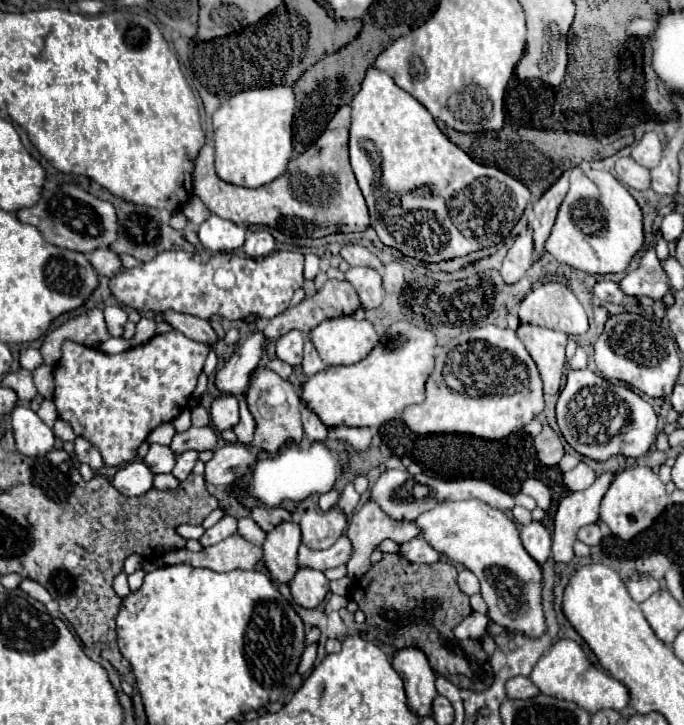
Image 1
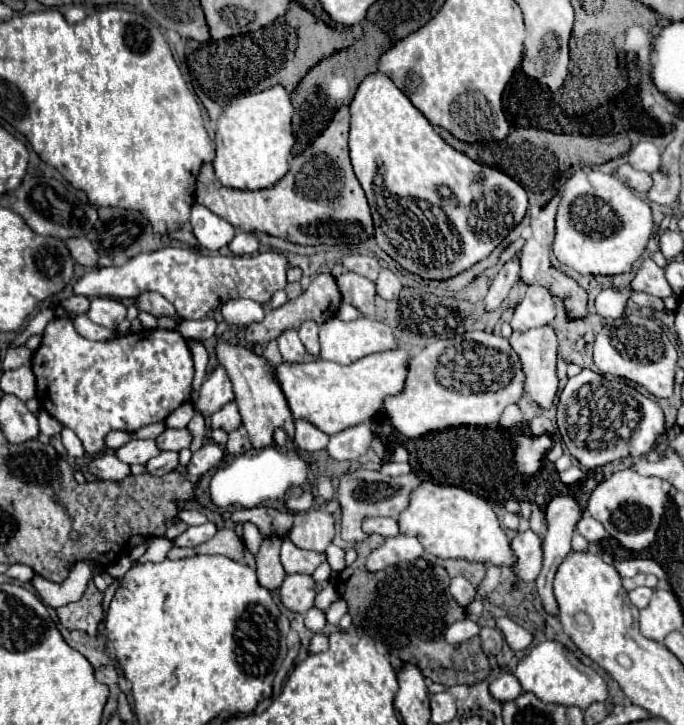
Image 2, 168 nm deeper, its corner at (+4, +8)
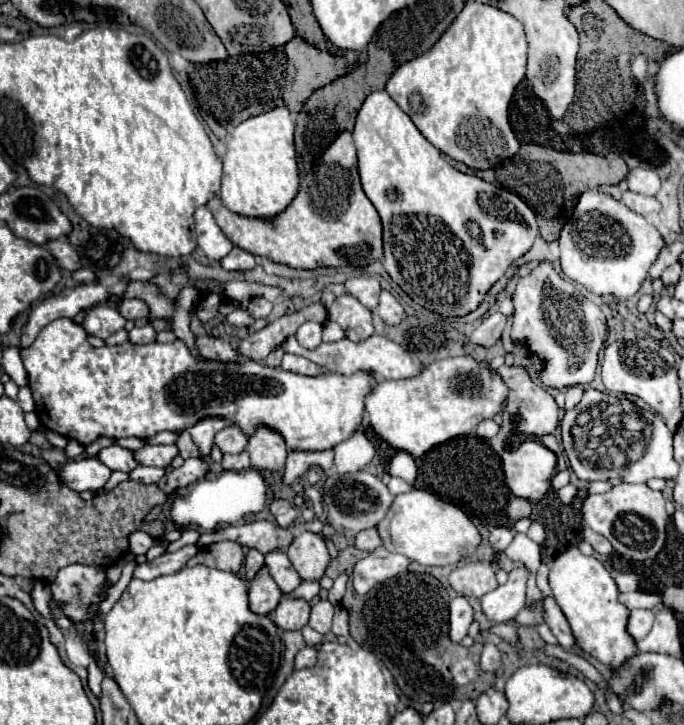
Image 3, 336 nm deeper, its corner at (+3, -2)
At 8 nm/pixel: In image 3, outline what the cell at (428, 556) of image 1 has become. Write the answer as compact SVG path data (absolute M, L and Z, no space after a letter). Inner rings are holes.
M379 546L371 554L367 554L363 560L359 560L353 568L351 580L353 590L357 594L367 594L375 584L385 582L401 572L405 572L409 566L409 560L401 554L393 554Z

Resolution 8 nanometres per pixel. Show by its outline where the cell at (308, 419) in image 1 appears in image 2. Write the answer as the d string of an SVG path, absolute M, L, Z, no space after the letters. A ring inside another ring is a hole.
M296 420L296 436L294 436L294 442L298 444L300 450L308 450L308 452L322 450L322 448L326 448L328 440L330 440L330 436L324 434L322 430L318 430L308 420Z

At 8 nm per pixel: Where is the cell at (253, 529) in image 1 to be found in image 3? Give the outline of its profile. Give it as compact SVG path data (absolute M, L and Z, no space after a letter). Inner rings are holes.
M249 550L247 558L245 558L245 576L247 580L253 580L253 576L259 572L259 568L263 566L263 554L257 550Z

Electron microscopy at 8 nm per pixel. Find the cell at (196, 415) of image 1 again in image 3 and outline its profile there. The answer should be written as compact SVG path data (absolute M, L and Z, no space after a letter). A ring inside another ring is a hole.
M187 430L179 434L179 438L177 438L175 446L179 448L179 454L181 454L185 460L187 460L187 458L197 456L197 446L193 446L193 440L189 438L189 432L187 432Z

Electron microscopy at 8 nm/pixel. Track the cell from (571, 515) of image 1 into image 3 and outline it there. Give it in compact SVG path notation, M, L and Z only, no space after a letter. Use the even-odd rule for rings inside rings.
M545 598L543 606L545 606L545 622L553 630L553 634L557 636L561 648L569 650L571 646L575 646L575 636L571 632L571 626L569 626L567 618L563 616L561 608L557 606L557 602L553 598Z

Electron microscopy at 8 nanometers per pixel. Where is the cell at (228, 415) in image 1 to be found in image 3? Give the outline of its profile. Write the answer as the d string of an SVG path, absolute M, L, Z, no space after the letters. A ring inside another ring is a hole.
M225 426L217 436L215 444L221 448L223 454L239 454L247 446L247 436L237 430L237 426Z

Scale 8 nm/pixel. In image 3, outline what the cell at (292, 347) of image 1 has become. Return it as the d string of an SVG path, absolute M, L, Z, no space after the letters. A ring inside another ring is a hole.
M285 354L281 368L287 372L295 372L295 374L303 374L303 376L319 376L323 374L321 366L303 358L303 356L295 356L295 354Z

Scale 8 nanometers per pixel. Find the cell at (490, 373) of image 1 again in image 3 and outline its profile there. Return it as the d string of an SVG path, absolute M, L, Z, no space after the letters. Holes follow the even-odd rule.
M457 356L433 362L423 368L417 378L375 384L365 398L365 412L379 438L419 458L437 444L471 434L481 420L497 416L505 402L505 394L505 384L497 378L497 372L485 368L471 356Z

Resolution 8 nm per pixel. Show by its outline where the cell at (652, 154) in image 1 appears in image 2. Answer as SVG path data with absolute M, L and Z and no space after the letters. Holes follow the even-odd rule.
M642 140L638 142L630 152L628 152L628 162L636 168L636 170L644 170L644 172L654 172L660 166L660 152L658 148L648 142Z

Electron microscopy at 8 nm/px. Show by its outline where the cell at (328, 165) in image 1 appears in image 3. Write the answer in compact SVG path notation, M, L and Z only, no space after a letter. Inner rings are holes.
M349 132L339 134L339 138L327 148L321 160L301 180L297 198L277 218L259 220L239 216L227 210L219 198L213 198L207 206L223 234L235 246L289 268L313 270L321 266L369 266L383 256L381 218L361 188L355 142Z

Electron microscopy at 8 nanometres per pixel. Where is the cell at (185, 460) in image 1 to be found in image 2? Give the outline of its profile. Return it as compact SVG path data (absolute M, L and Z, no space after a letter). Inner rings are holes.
M160 452L160 456L152 458L146 464L148 474L152 474L152 476L166 476L166 474L170 474L178 466L178 458L180 458L178 452Z

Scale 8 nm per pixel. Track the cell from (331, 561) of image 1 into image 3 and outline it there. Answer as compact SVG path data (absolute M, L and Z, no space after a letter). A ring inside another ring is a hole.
M269 552L269 554L265 554L265 566L267 566L269 574L273 576L273 580L277 582L277 586L281 588L283 594L295 590L301 584L301 578L293 570L293 566L291 566L285 552Z

